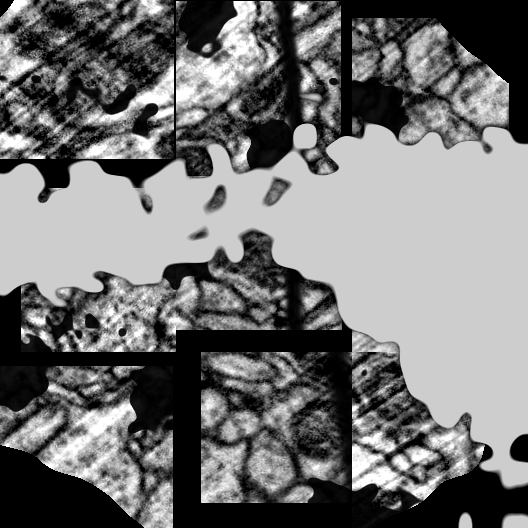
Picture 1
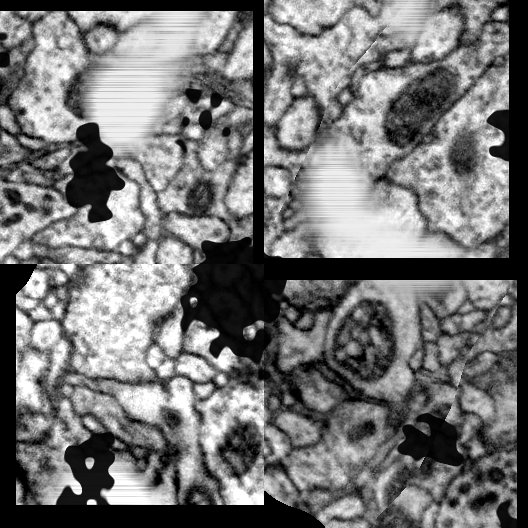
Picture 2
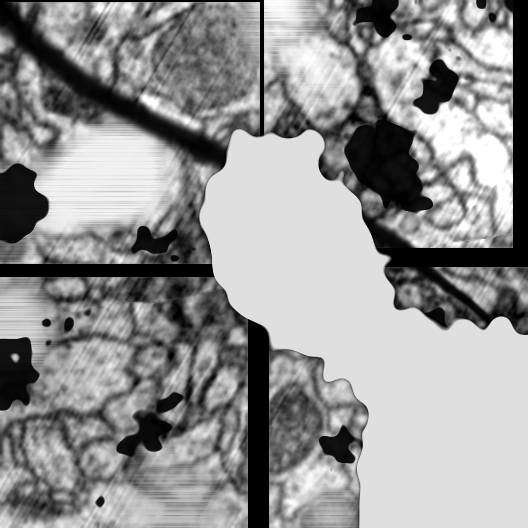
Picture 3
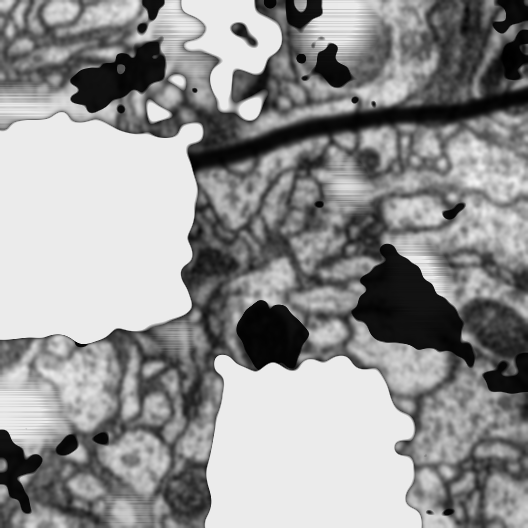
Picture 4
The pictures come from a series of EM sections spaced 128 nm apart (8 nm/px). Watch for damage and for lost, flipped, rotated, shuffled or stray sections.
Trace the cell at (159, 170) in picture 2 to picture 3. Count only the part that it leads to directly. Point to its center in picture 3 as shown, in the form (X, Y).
(291, 445)

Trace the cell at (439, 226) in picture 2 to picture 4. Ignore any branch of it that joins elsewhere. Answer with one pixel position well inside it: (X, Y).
(477, 402)

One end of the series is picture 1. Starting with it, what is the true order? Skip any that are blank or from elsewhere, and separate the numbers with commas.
1, 3, 4, 2

